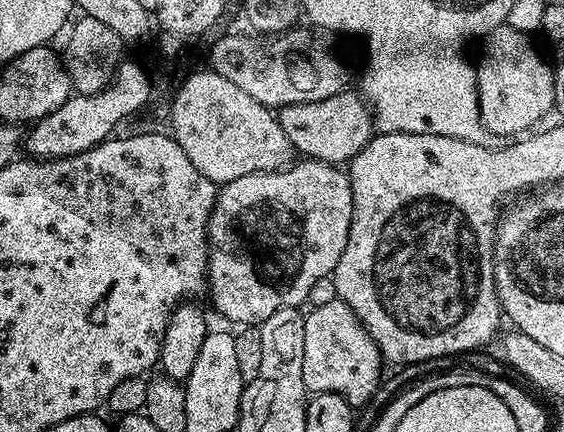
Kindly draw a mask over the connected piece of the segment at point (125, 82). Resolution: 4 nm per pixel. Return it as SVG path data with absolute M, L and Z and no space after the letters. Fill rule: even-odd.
M123 60L114 70L114 76L110 79L105 90L97 94L75 93L56 112L38 119L29 127L30 135L25 135L24 150L27 155L38 160L52 158L67 158L76 156L85 150L91 150L105 142L115 133L118 122L125 120L129 114L137 112L141 106L149 107L149 90L151 75L146 75L146 70L138 62Z

